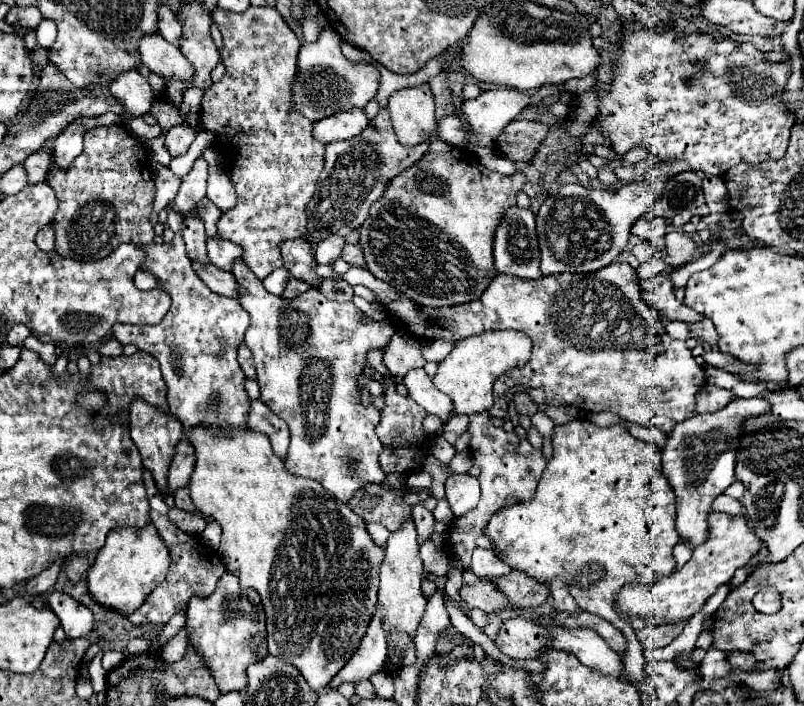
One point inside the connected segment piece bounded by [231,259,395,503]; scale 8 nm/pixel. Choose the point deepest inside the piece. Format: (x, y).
(308, 352)

